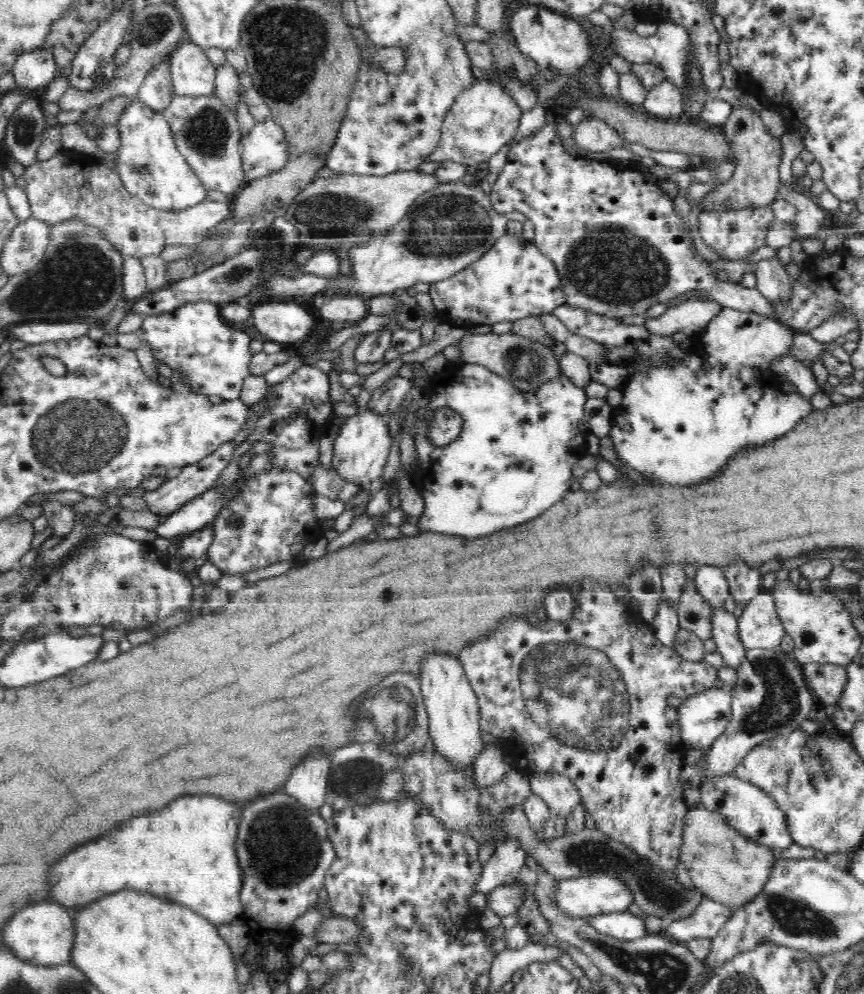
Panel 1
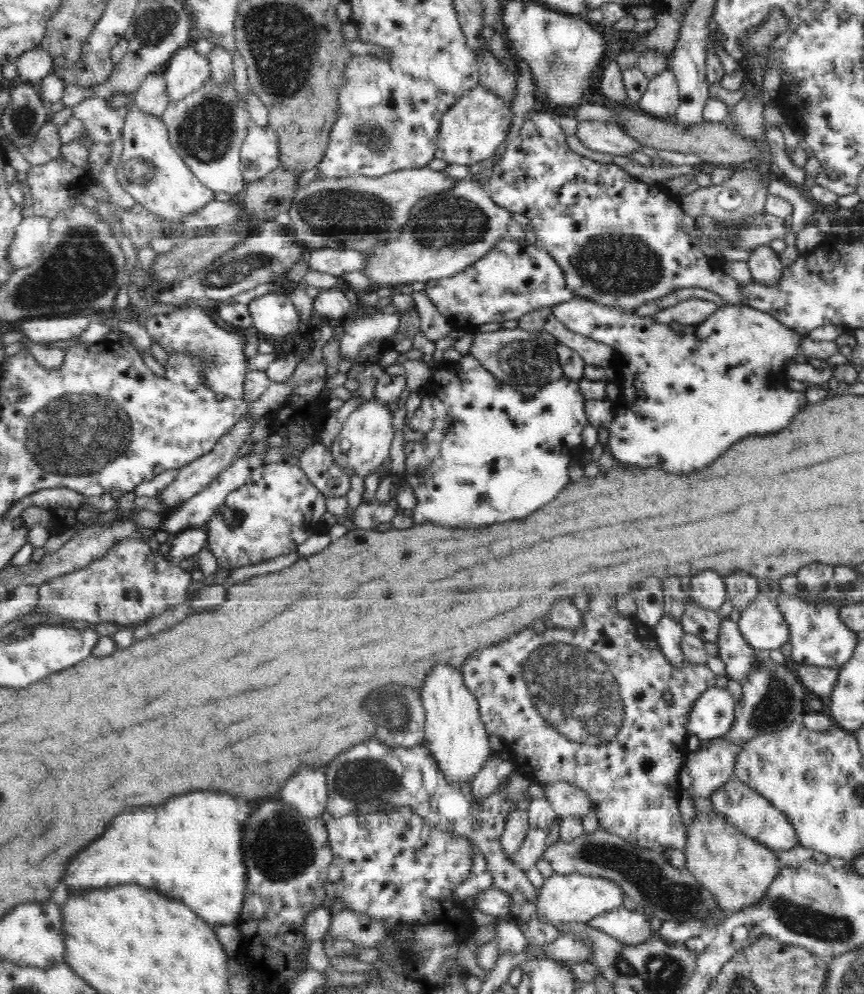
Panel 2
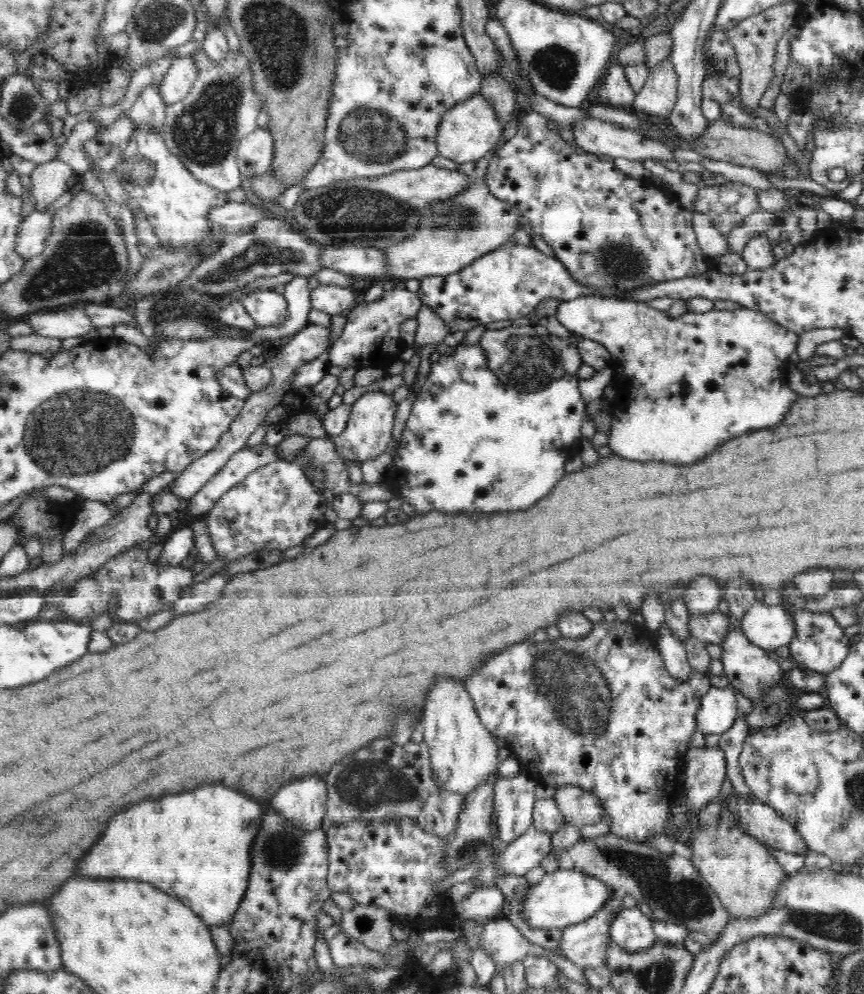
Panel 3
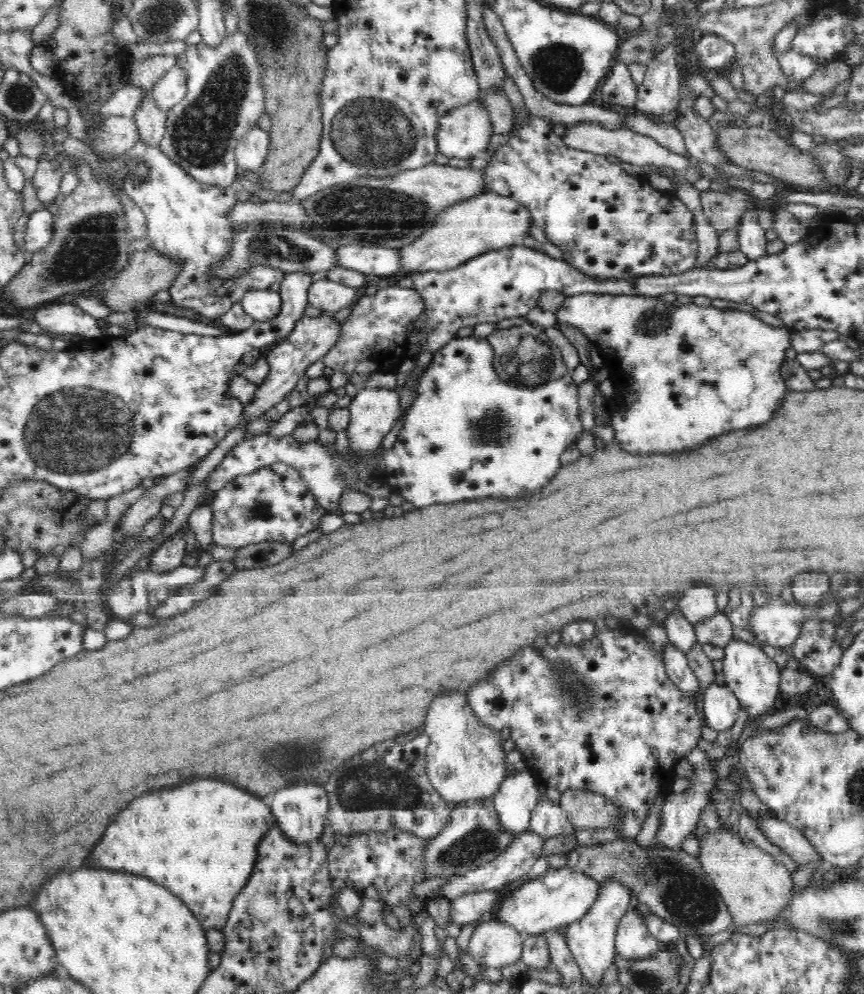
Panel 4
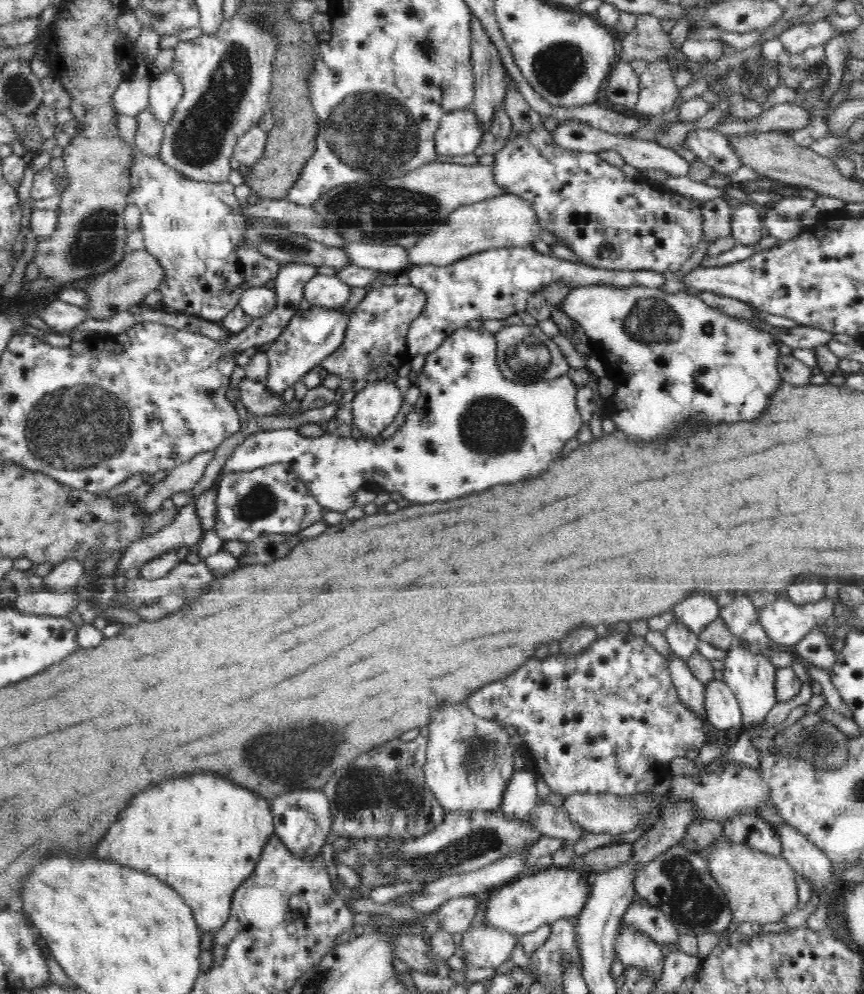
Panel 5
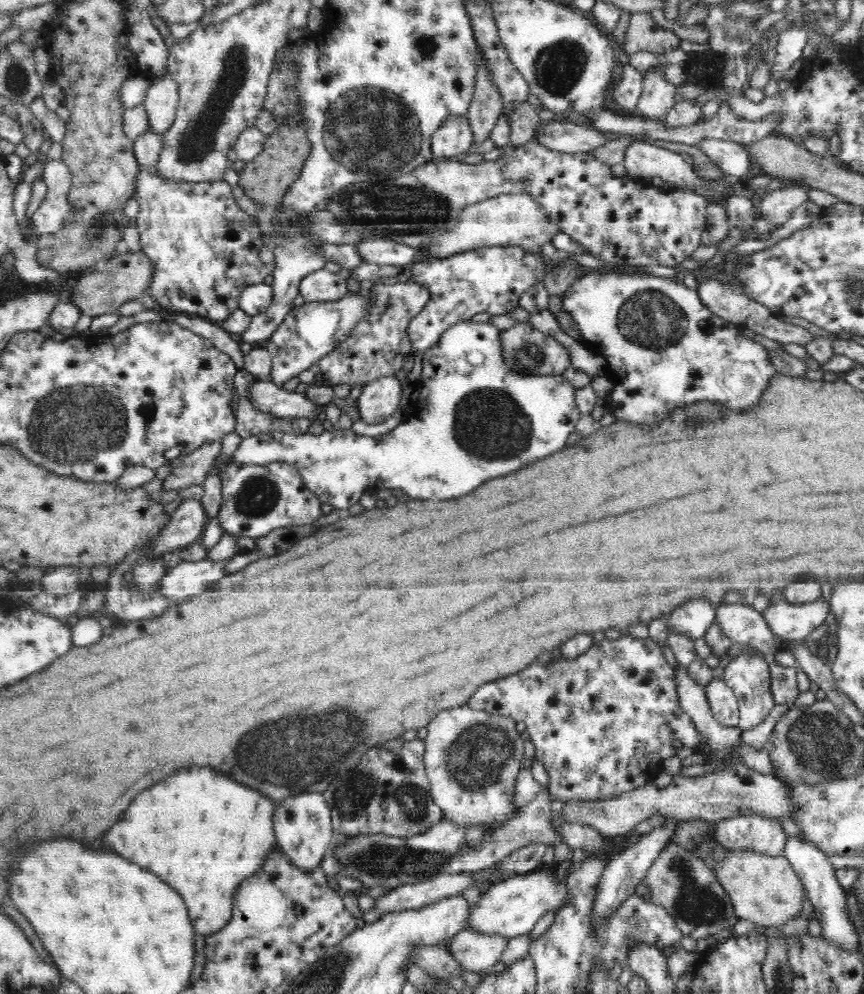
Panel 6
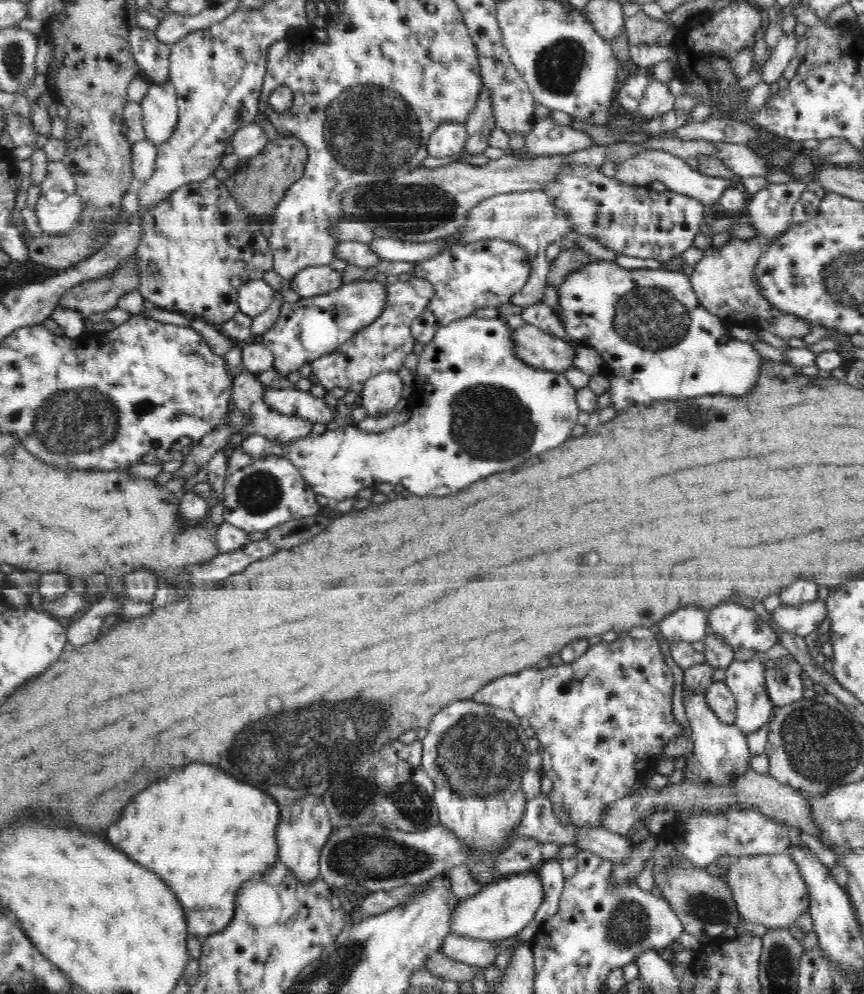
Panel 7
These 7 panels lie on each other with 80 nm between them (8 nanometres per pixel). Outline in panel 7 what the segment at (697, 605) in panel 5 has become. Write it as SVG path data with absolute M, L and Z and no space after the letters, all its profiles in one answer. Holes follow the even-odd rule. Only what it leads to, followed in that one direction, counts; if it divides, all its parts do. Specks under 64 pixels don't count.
M684 607L666 615L655 625L669 644L677 639L692 643L707 636L709 613L702 607Z

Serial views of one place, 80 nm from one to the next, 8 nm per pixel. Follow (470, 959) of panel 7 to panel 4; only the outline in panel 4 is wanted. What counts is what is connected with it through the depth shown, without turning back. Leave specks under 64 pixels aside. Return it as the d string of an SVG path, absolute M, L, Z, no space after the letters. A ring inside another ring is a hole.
M493 917L483 920L473 931L468 954L478 965L502 969L521 959L526 935Z

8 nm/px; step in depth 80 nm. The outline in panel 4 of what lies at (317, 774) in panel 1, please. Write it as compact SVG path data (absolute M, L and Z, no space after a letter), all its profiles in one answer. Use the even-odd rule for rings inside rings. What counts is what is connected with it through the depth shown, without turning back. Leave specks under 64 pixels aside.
M296 784L296 786L286 786L273 793L267 800L275 824L280 826L286 838L292 839L294 843L302 844L310 842L311 839L318 839L322 836L326 828L329 798L322 786L318 784Z

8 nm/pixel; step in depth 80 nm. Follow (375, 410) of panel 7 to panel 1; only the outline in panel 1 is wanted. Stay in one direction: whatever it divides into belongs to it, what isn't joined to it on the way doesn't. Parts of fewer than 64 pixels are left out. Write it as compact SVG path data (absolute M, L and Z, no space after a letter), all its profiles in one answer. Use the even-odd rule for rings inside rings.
M367 408L359 409L356 414L348 417L334 441L332 467L355 486L380 480L390 448L392 448L392 429L388 427L388 420Z

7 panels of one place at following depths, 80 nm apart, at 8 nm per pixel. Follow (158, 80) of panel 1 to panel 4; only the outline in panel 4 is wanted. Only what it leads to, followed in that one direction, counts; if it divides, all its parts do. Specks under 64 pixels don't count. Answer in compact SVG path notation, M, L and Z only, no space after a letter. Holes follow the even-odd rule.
M150 91L136 111L133 118L138 128L139 140L152 146L159 144L165 134L167 115L155 105Z

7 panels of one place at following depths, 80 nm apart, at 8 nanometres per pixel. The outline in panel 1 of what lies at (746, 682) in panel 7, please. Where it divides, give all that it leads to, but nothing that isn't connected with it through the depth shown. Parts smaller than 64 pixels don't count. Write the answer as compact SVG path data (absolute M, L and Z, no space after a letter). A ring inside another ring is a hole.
M724 607L714 608L712 613L712 638L725 662L730 668L738 670L739 663L746 654L739 640L737 619Z

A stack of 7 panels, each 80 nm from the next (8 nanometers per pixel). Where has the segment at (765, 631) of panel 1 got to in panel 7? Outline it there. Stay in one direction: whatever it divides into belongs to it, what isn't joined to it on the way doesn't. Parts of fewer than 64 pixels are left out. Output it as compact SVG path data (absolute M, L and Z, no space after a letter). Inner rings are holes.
M818 599L794 607L780 605L770 614L770 620L773 626L779 626L781 632L805 637L826 626L827 611L825 602Z

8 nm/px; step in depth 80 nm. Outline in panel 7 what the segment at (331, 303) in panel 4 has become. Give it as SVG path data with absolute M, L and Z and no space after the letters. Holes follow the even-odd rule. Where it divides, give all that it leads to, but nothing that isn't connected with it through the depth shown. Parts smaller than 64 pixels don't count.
M325 265L302 270L290 285L294 292L301 297L308 298L336 292L342 284L342 272L332 270L330 266Z

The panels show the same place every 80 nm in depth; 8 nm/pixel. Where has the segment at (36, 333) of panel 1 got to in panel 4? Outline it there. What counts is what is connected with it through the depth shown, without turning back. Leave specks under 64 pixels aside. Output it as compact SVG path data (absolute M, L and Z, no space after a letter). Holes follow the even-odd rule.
M73 302L42 307L33 314L33 320L44 330L56 334L79 334L85 340L102 336L100 321Z

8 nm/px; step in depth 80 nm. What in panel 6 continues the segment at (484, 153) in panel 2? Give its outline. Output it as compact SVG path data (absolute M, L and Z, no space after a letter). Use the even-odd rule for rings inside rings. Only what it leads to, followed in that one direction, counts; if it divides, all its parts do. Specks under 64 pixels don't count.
M453 115L438 128L431 138L435 158L461 156L472 146L473 128L468 116Z

